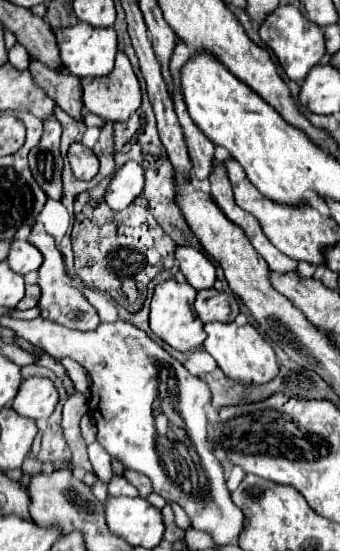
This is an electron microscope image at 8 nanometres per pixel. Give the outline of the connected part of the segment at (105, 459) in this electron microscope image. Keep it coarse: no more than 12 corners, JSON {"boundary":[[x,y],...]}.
{"boundary":[[98,443],[88,445],[92,469],[102,483],[114,475],[110,455]]}

